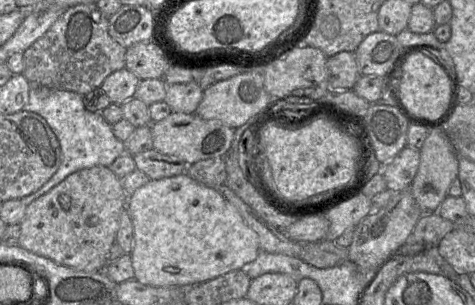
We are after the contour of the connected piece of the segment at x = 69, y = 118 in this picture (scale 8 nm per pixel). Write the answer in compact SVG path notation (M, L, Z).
M32 85L29 101L23 110L43 117L56 135L61 147L61 164L55 174L36 192L21 198L26 206L50 191L70 174L93 166L110 166L115 159L126 153L124 142L113 133L110 125L100 112L86 109L84 97L79 93Z

